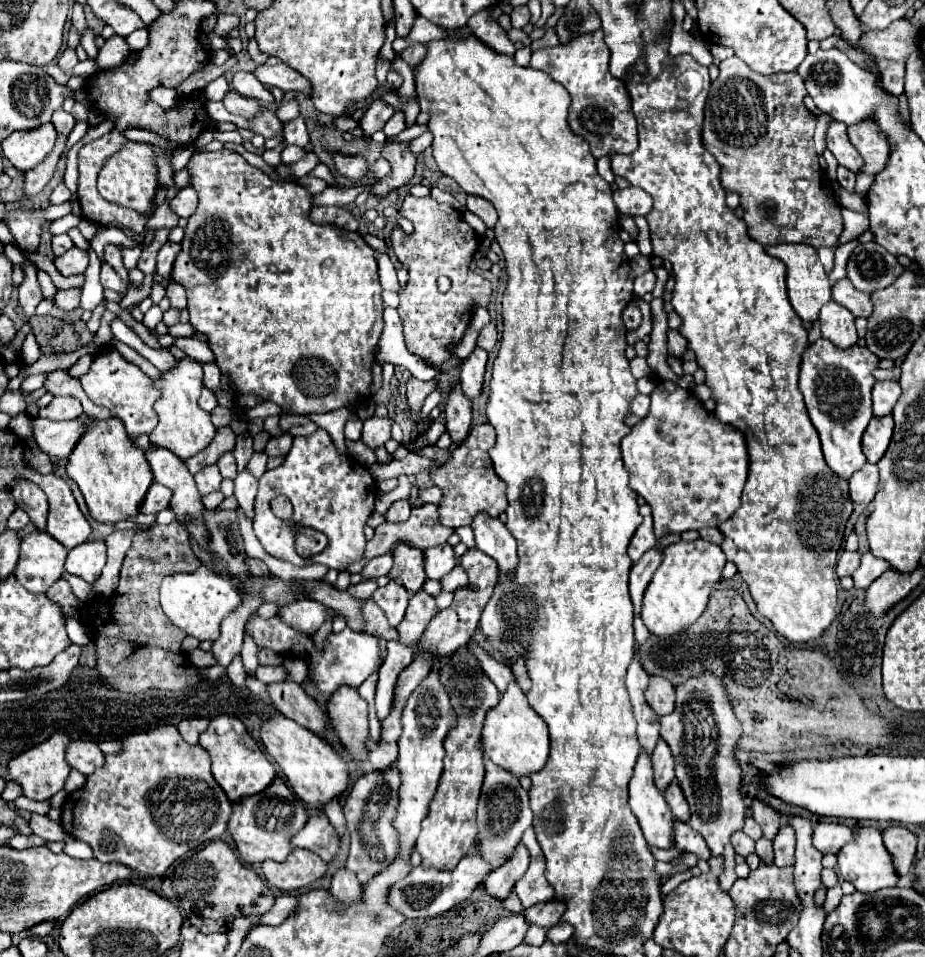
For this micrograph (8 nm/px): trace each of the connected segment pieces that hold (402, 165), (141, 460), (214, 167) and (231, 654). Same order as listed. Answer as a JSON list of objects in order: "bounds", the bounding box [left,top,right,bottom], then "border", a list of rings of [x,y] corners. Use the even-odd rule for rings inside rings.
[{"bounds":[373,140,417,200],"border":[[[397,140],[385,142],[381,156],[391,164],[391,172],[373,186],[373,194],[377,200],[383,200],[389,192],[395,192],[397,188],[411,182],[415,174],[417,154],[411,152],[409,144],[411,142],[397,142]]]},{"bounds":[65,418,153,524],"border":[[[119,418],[97,420],[97,424],[91,424],[83,440],[79,440],[71,452],[65,470],[83,492],[91,518],[103,524],[117,524],[139,514],[137,506],[143,504],[145,494],[153,482],[143,450],[131,442]]]},{"bounds":[171,150,383,414],"border":[[[217,150],[217,152],[193,152],[189,160],[189,174],[193,178],[191,186],[199,194],[199,206],[189,216],[185,226],[185,238],[181,242],[181,252],[175,258],[171,278],[173,282],[181,284],[187,290],[187,310],[189,310],[189,324],[195,332],[201,332],[209,338],[209,348],[215,354],[215,362],[221,372],[227,372],[241,394],[253,392],[265,400],[275,404],[283,404],[287,414],[311,414],[311,412],[331,412],[337,408],[347,406],[353,400],[369,396],[371,384],[371,366],[375,362],[375,350],[379,336],[383,332],[383,300],[381,300],[381,284],[377,274],[377,260],[375,252],[367,246],[359,232],[349,232],[337,226],[315,224],[309,218],[313,204],[313,194],[303,188],[301,184],[289,182],[275,182],[259,168],[251,166],[243,156],[233,150]]]},{"bounds":[211,592,263,666],"border":[[[239,592],[239,596],[241,596],[241,606],[237,606],[231,614],[227,614],[223,618],[221,636],[215,640],[213,650],[211,650],[221,666],[229,666],[231,660],[235,658],[235,654],[241,652],[245,622],[263,604],[263,600],[259,596],[249,596],[249,594],[241,594],[241,592]]]}]

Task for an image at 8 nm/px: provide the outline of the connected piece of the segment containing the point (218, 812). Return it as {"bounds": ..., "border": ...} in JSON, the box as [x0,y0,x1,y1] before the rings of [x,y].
{"bounds":[61,726,231,876],"border":[[[159,726],[159,728],[151,730],[151,732],[139,732],[139,734],[131,734],[131,736],[123,738],[119,754],[105,754],[105,764],[99,770],[95,770],[91,776],[87,776],[87,782],[85,782],[83,790],[75,790],[73,794],[69,794],[65,798],[63,812],[61,812],[61,826],[69,836],[89,844],[93,848],[95,860],[99,860],[99,862],[117,862],[117,864],[123,864],[123,866],[127,866],[127,868],[131,868],[135,872],[141,872],[145,876],[163,876],[167,872],[167,868],[177,858],[181,858],[183,854],[193,852],[193,850],[205,846],[207,842],[221,838],[221,834],[227,830],[229,814],[231,814],[231,802],[227,802],[225,792],[219,788],[219,784],[211,776],[211,762],[209,762],[207,754],[203,752],[203,748],[187,744],[179,736],[179,730],[175,726]]]}

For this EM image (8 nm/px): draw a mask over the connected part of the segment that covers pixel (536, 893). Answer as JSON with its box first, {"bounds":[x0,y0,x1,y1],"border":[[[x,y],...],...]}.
{"bounds":[515,828,553,908],"border":[[[533,828],[525,830],[521,842],[527,846],[527,850],[531,854],[531,864],[529,864],[529,870],[525,872],[525,876],[515,884],[515,894],[519,896],[523,908],[529,908],[539,902],[551,900],[553,892],[545,880],[545,856],[539,848]]]}

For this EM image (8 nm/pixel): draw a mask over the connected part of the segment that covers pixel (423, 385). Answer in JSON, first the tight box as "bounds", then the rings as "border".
{"bounds":[407,378,435,424],"border":[[[411,378],[407,382],[407,400],[409,400],[409,406],[411,406],[411,414],[415,418],[415,424],[419,424],[421,420],[421,406],[423,406],[423,400],[435,390],[435,382],[429,380],[429,382],[423,382],[423,380],[417,380],[417,378]]]}

